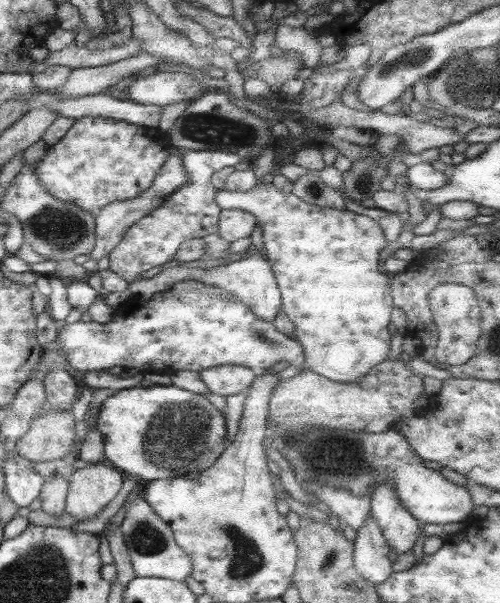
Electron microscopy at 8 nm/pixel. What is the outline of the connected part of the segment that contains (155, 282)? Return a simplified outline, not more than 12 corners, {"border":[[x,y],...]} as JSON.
{"border":[[252,244],[244,258],[210,269],[162,268],[129,283],[151,294],[184,279],[229,291],[260,321],[281,311],[273,271]]}

